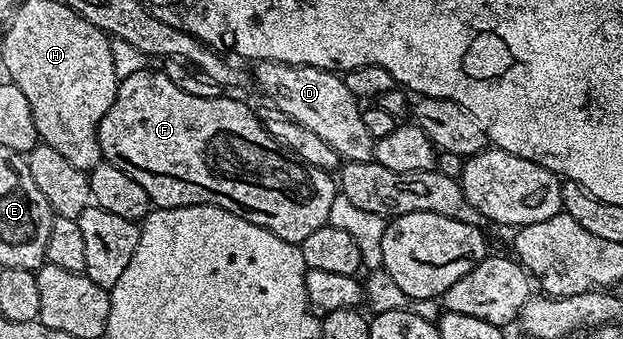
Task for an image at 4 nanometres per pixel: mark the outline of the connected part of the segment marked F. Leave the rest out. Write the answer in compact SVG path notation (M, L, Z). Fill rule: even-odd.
M151 68L143 69L117 84L112 108L106 111L96 134L98 143L107 154L107 164L118 167L118 171L125 171L124 165L128 165L128 156L132 155L132 165L136 165L132 179L142 184L142 191L146 191L155 208L217 205L256 226L265 226L272 234L292 244L304 242L312 231L318 231L318 227L328 224L330 207L338 194L337 182L329 170L314 167L290 152L278 157L272 151L272 144L276 141L264 130L255 108L252 110L250 106L227 95L190 95L179 89L171 76L168 78L164 73L152 72ZM108 125L112 125L116 133L125 129L128 132L124 137L125 142L120 141L115 145L108 141Z

